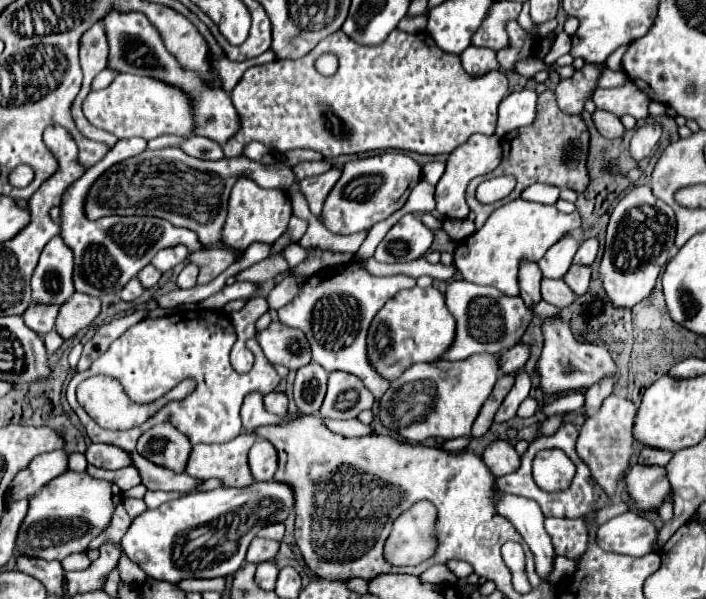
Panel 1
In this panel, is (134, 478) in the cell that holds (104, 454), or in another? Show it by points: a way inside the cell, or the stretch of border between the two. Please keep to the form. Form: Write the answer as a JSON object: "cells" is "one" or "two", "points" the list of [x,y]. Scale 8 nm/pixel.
{"cells":"two","points":[[89,464],[94,465],[94,467],[104,468],[105,470],[118,470],[123,469],[124,467],[131,466]]}

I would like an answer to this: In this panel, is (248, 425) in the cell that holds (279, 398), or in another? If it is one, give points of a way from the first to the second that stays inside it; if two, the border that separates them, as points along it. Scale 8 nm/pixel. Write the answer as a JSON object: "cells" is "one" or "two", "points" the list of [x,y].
{"cells":"two","points":[[263,396],[264,407],[266,408],[266,411],[268,411],[268,413],[273,413],[274,415],[283,418],[289,413]]}

